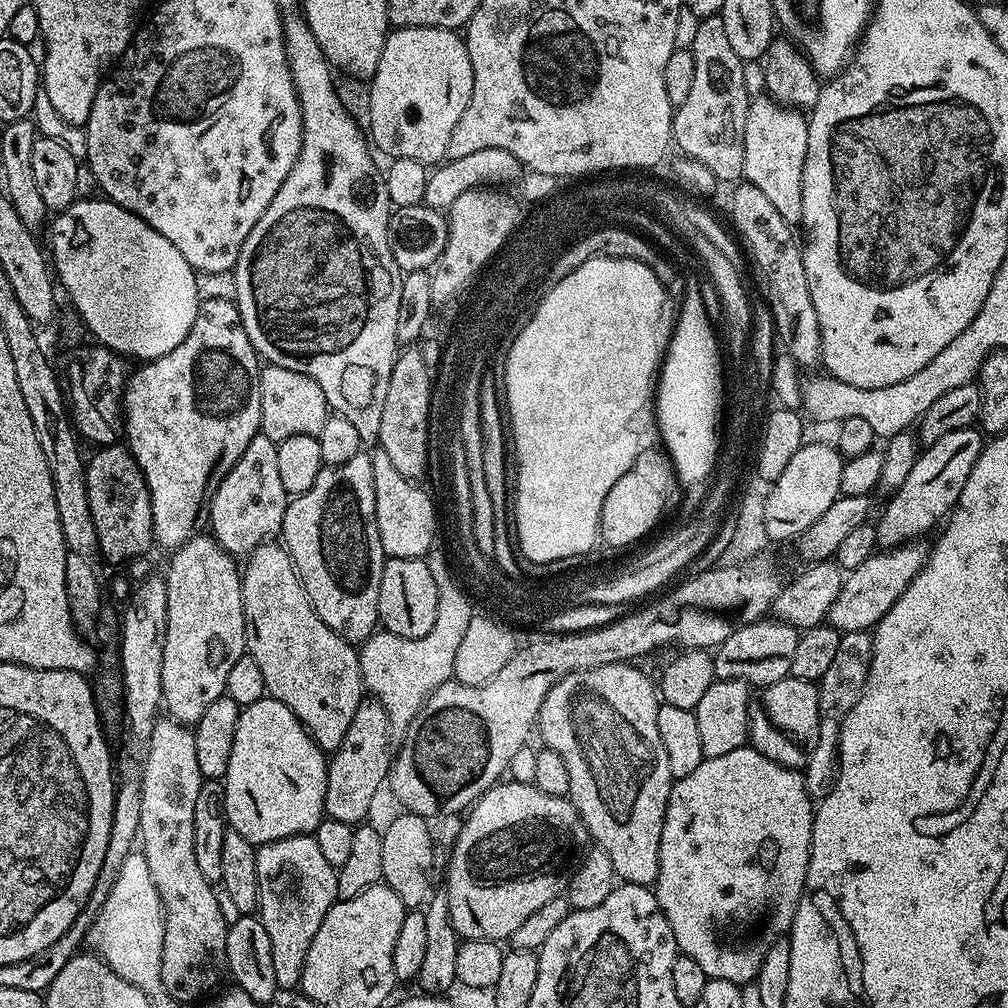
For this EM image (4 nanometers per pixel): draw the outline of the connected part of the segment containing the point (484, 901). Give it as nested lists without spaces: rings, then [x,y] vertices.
[[[509,779],[508,784],[497,782],[492,787],[487,788],[480,795],[480,799],[472,805],[470,811],[463,817],[464,825],[460,828],[460,833],[456,836],[456,841],[452,844],[452,857],[448,860],[448,901],[450,902],[450,922],[454,926],[456,935],[464,940],[495,940],[497,942],[507,941],[534,914],[534,910],[539,910],[541,906],[546,906],[554,898],[565,895],[568,891],[568,882],[576,872],[576,867],[580,865],[581,859],[589,847],[590,837],[578,810],[573,806],[572,801],[567,796],[555,796],[546,794],[538,790],[535,784],[523,784],[517,780]]]

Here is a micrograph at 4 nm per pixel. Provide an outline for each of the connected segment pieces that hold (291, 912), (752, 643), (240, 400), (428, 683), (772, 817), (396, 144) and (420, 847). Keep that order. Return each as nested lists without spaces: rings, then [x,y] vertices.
[[[305,834],[261,844],[256,850],[258,864],[258,915],[270,938],[277,989],[299,989],[310,942],[326,918],[326,910],[335,904],[337,869],[322,858],[315,835]]]
[[[775,618],[756,620],[734,630],[734,634],[715,649],[712,657],[717,680],[743,680],[749,686],[778,682],[790,673],[790,662],[794,662],[799,637],[797,629]]]
[[[210,298],[209,300],[201,299],[200,309],[194,318],[194,326],[190,326],[190,334],[186,334],[186,338],[182,342],[178,342],[178,346],[174,346],[174,350],[170,350],[170,354],[162,354],[162,358],[150,360],[139,365],[140,368],[131,373],[127,377],[125,386],[122,391],[122,427],[124,426],[124,436],[126,447],[132,456],[138,462],[138,466],[144,475],[144,481],[148,487],[150,494],[150,508],[152,510],[152,539],[157,545],[168,548],[167,550],[175,550],[182,547],[187,540],[194,534],[192,528],[196,524],[196,519],[201,519],[202,509],[205,507],[206,501],[211,497],[212,493],[222,482],[222,478],[226,478],[226,474],[236,465],[238,458],[242,458],[242,454],[246,450],[246,446],[250,446],[250,442],[254,437],[261,435],[260,423],[262,422],[262,394],[260,393],[260,369],[262,361],[257,356],[254,346],[250,342],[250,338],[246,334],[246,330],[242,326],[242,318],[240,311],[236,308],[235,303],[230,300],[222,300],[220,298]]]
[[[427,555],[430,574],[434,574],[434,582],[438,586],[438,618],[430,630],[422,638],[402,638],[395,636],[393,632],[377,630],[359,645],[360,653],[360,673],[364,679],[365,689],[376,697],[382,706],[386,706],[386,718],[388,719],[388,733],[393,749],[400,749],[402,742],[406,738],[406,730],[410,722],[418,714],[418,710],[424,701],[432,695],[434,689],[443,684],[449,683],[453,679],[454,660],[456,645],[460,642],[460,637],[464,634],[465,624],[468,623],[468,605],[461,599],[460,593],[449,583],[448,573],[444,569],[444,563],[439,555]]]
[[[751,746],[730,750],[730,754],[718,754],[718,758],[706,758],[700,763],[698,770],[693,770],[690,774],[686,774],[686,778],[673,783],[662,826],[660,865],[654,891],[660,909],[666,914],[666,922],[670,922],[670,930],[674,930],[677,949],[683,955],[694,958],[694,962],[698,962],[698,966],[706,970],[709,978],[713,980],[726,978],[741,986],[753,983],[759,974],[763,956],[771,944],[785,934],[791,933],[796,907],[802,898],[802,890],[806,882],[813,811],[814,801],[808,795],[803,775],[797,769],[787,768],[778,762],[770,762],[770,758],[766,758],[757,748]]]
[[[393,27],[382,46],[378,70],[372,76],[367,88],[366,128],[375,151],[385,152],[388,158],[414,158],[425,166],[439,165],[448,156],[450,134],[454,134],[454,126],[458,126],[458,118],[462,118],[470,102],[470,94],[474,90],[474,74],[468,47],[450,28]]]
[[[405,811],[404,816],[396,816],[389,822],[388,828],[383,829],[384,837],[382,838],[382,874],[384,875],[383,883],[390,886],[390,890],[394,890],[394,894],[398,894],[398,898],[402,898],[405,909],[408,910],[420,910],[428,902],[428,897],[433,891],[434,885],[432,885],[432,832],[428,829],[429,821],[423,816],[416,816],[413,812]]]

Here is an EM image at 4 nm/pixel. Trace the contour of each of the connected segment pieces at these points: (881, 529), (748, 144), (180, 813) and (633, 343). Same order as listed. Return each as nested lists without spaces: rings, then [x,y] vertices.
[[[973,426],[950,430],[950,434],[938,438],[938,442],[927,445],[917,456],[914,470],[910,470],[906,482],[902,482],[899,490],[887,497],[888,505],[880,520],[875,521],[877,545],[884,550],[896,548],[910,540],[925,537],[932,527],[935,529],[956,507],[962,486],[966,486],[966,478],[970,478],[970,470],[974,462],[978,462],[978,454],[985,443],[981,429]]]
[[[767,94],[753,99],[746,114],[743,179],[758,186],[786,222],[796,226],[802,218],[802,170],[808,145],[808,116],[799,108],[785,106]]]
[[[171,718],[157,719],[150,734],[150,746],[144,759],[138,844],[146,858],[146,866],[150,866],[150,878],[154,878],[154,886],[164,907],[162,982],[168,994],[184,1006],[188,1006],[191,1000],[196,1000],[199,996],[207,997],[213,991],[211,988],[226,976],[228,967],[226,934],[229,921],[224,920],[224,912],[220,909],[221,897],[217,889],[206,878],[202,878],[202,869],[194,859],[194,805],[198,802],[201,783],[193,729]]]
[[[595,256],[582,266],[578,266],[562,282],[558,282],[544,295],[536,307],[536,313],[530,318],[526,327],[517,334],[512,349],[502,369],[504,375],[504,396],[508,399],[508,420],[512,423],[512,444],[516,447],[516,540],[519,554],[532,556],[532,560],[542,563],[550,562],[550,554],[567,554],[582,550],[582,546],[594,542],[597,533],[596,511],[604,501],[604,491],[610,489],[612,480],[625,478],[628,471],[637,467],[632,461],[636,456],[636,436],[628,432],[628,424],[632,424],[632,416],[636,416],[636,408],[648,400],[648,388],[657,388],[658,373],[668,349],[674,323],[674,302],[668,297],[669,289],[640,260],[630,258],[610,258]]]

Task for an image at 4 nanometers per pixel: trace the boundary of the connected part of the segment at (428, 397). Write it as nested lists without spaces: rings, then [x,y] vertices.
[[[408,346],[397,351],[396,361],[390,370],[390,386],[386,389],[386,403],[382,406],[382,418],[378,421],[378,441],[383,459],[398,469],[402,478],[419,481],[428,470],[428,411],[432,405],[432,381],[434,372],[427,368],[419,347]]]

